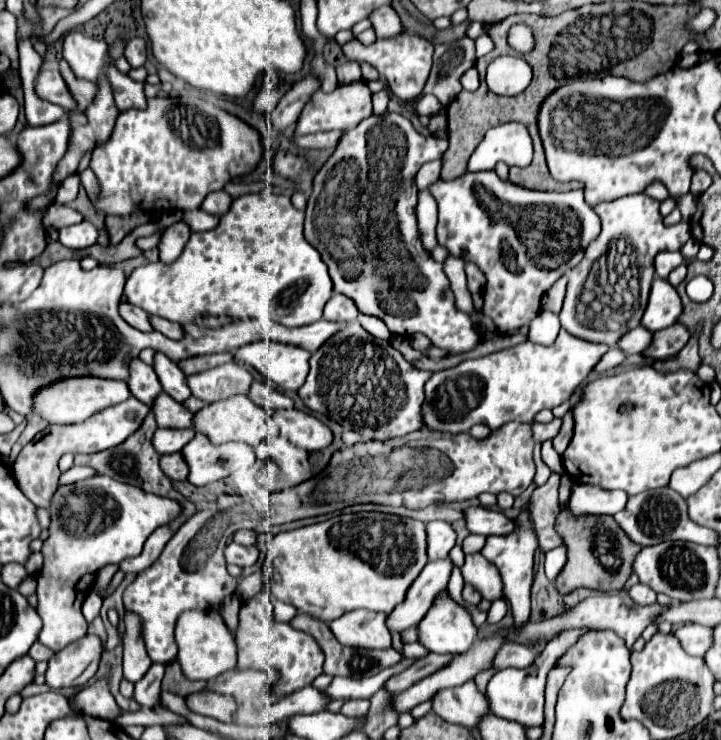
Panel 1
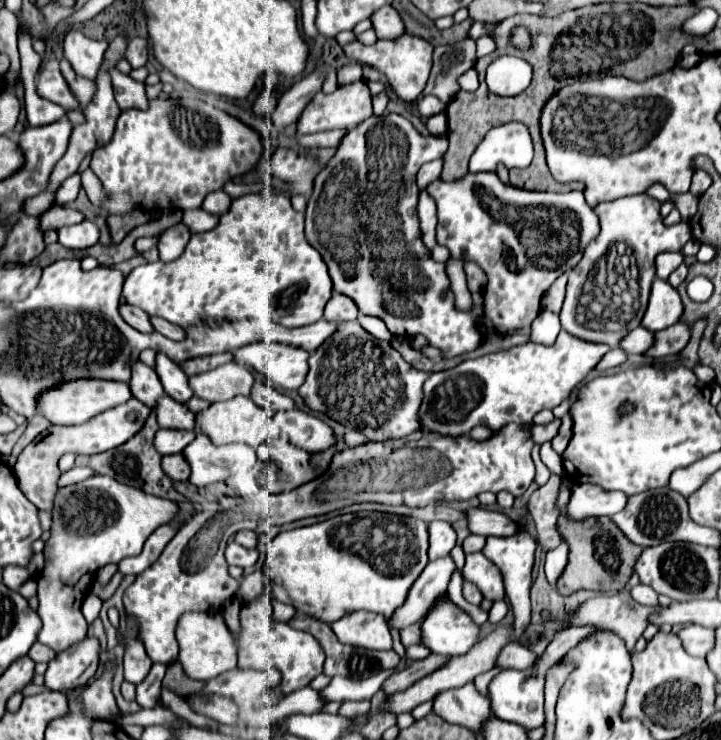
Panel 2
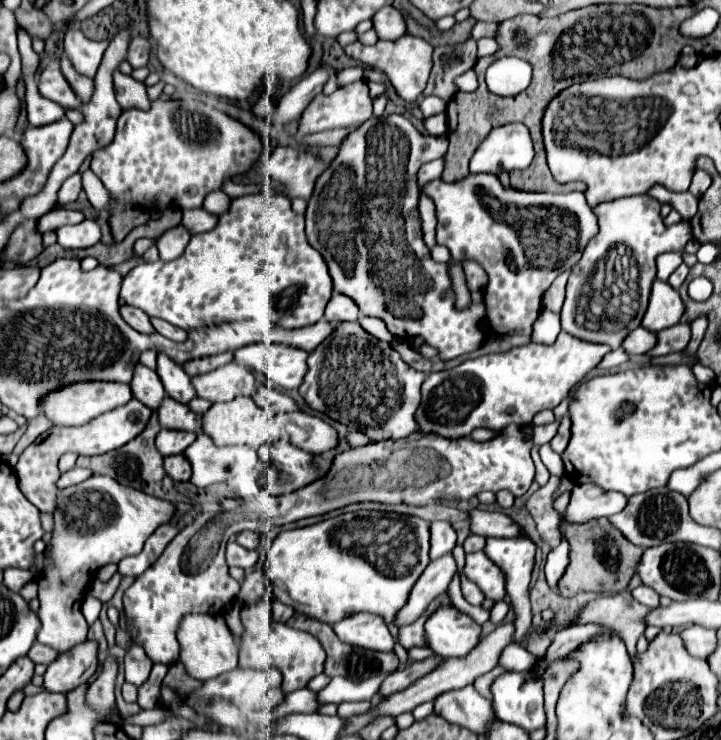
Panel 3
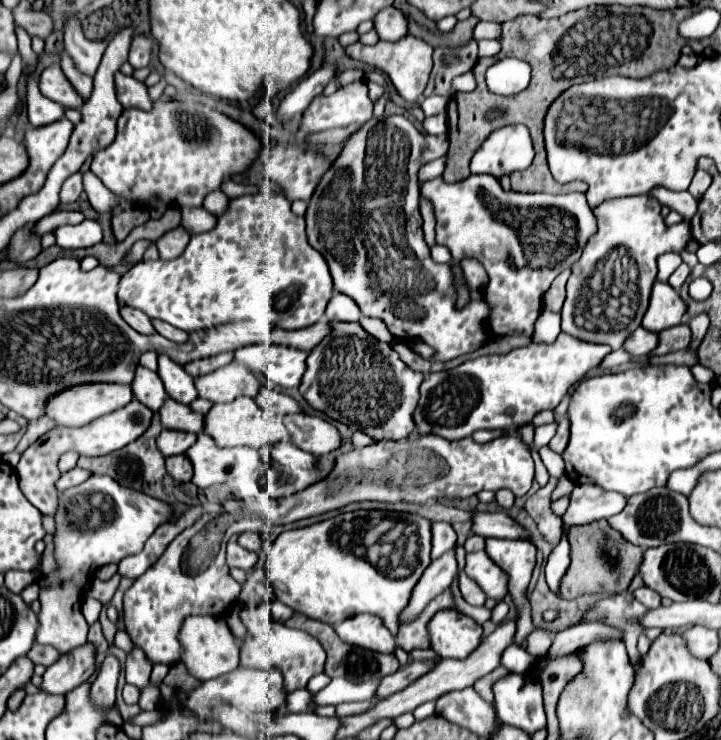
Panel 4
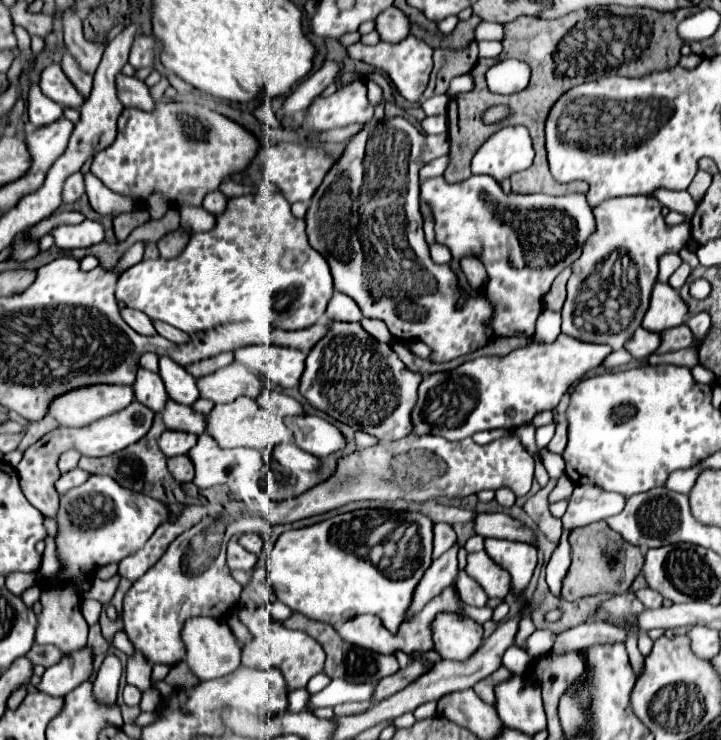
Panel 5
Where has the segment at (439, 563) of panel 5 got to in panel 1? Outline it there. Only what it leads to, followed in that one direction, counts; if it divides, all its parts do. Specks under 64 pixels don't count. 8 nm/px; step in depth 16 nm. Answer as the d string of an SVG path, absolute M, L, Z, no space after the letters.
M450 558L428 562L424 566L424 572L420 572L420 576L410 584L404 600L388 614L386 626L390 632L402 634L406 628L420 622L424 612L428 612L428 608L432 606L436 592L440 592L440 588L446 588L452 566L454 564Z

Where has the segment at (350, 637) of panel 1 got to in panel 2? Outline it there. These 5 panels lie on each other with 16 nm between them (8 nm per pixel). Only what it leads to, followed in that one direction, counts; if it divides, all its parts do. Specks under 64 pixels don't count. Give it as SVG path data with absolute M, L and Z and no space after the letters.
M348 612L348 616L342 616L336 620L336 624L330 624L330 628L336 638L348 646L370 650L392 648L392 636L388 632L386 620L376 612Z

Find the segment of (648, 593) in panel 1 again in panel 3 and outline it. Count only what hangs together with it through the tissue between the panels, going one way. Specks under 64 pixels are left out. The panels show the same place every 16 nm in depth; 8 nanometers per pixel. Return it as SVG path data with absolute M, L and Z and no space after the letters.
M644 584L636 586L636 588L632 590L632 596L634 596L634 600L638 600L638 602L644 604L644 606L650 606L650 608L658 608L658 606L660 606L658 594L656 594L652 588L644 586Z

